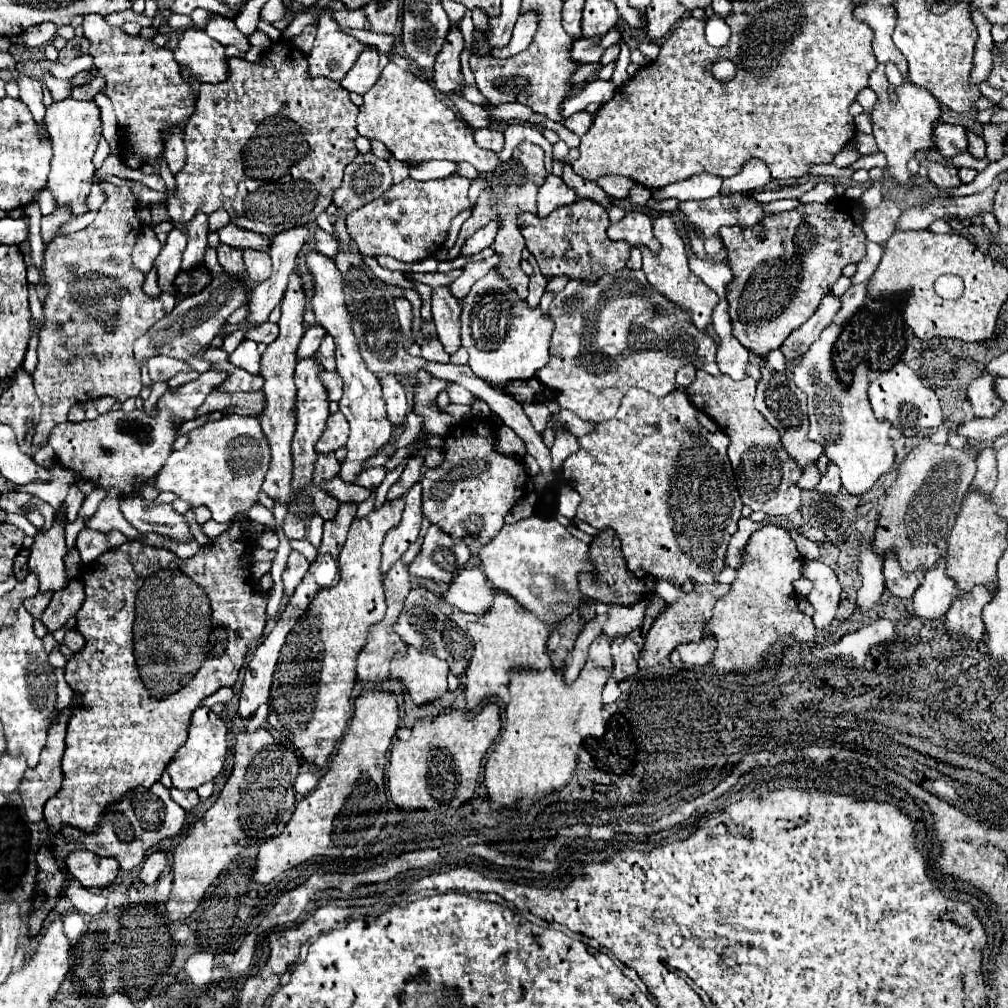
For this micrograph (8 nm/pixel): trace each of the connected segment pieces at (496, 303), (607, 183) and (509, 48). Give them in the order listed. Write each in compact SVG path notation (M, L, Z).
M495 268L471 286L461 312L461 344L469 350L469 368L493 388L503 388L507 380L533 378L549 360L553 320L541 306L531 308L513 288L491 288L491 284L501 284Z
M601 176L597 180L599 186L603 186L603 190L611 196L611 198L627 198L631 188L635 186L635 182L631 178L625 178L625 176Z
M529 12L529 14L525 14L517 20L511 42L501 50L493 48L490 53L497 58L509 58L509 56L525 50L531 44L531 38L533 38L535 30L537 30L537 16L535 16L535 12Z

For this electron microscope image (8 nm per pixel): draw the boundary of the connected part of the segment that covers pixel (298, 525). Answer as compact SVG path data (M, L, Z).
M289 512L285 516L285 522L283 522L283 532L287 538L295 538L295 540L303 540L307 536L307 526L305 522L295 514L295 512Z

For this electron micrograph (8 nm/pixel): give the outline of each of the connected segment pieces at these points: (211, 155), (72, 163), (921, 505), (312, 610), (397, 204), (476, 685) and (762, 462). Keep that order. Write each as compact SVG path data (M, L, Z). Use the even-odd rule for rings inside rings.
M287 48L287 52L281 52L279 56L271 54L273 52L263 52L261 62L229 58L227 80L219 84L201 84L195 112L185 126L187 160L175 174L177 188L175 192L167 192L165 202L149 204L151 208L165 208L179 224L187 224L195 212L211 214L217 208L225 208L231 214L233 224L267 236L315 222L317 216L325 212L333 192L343 180L345 166L359 154L355 148L355 120L359 108L349 100L349 92L341 88L339 82L311 78L307 56L301 50ZM293 180L301 180L301 186L291 186Z
M77 98L53 100L51 106L45 108L45 124L53 140L53 160L47 188L53 190L57 204L69 204L75 214L83 214L85 196L91 190L91 178L95 174L91 160L103 136L99 106L95 104L95 100L77 100Z
M923 436L899 462L897 480L887 488L879 510L875 532L875 550L879 554L895 550L899 564L907 572L925 570L945 554L949 532L975 476L973 450L971 444L957 450L951 444L935 444L929 436Z
M403 498L385 500L381 508L373 508L365 518L353 520L345 546L339 554L339 574L341 574L339 582L331 588L321 588L313 596L309 610L297 620L297 624L289 632L277 662L277 672L273 674L273 692L269 698L269 724L275 730L279 730L301 752L301 756L307 762L315 762L317 766L327 764L329 756L335 752L337 742L343 736L349 718L353 716L351 690L357 678L355 674L357 652L365 644L369 624L385 616L385 594L381 582L381 546L389 528L393 528L393 524L401 520L403 504L405 504Z
M459 174L427 182L407 178L399 184L393 184L383 196L349 214L345 220L347 230L351 238L357 240L361 254L389 254L401 262L419 262L431 258L443 248L453 218L471 208L467 198L469 184L471 182Z
M493 590L493 608L479 616L477 622L471 624L469 636L475 642L475 652L465 672L465 698L467 708L473 710L481 702L489 698L497 698L503 692L503 686L509 684L507 672L515 666L531 666L531 668L547 668L551 664L547 652L547 640L553 622L543 622L539 616L523 608L511 594L503 590Z
M697 370L695 380L683 388L689 396L691 404L711 416L719 430L723 430L729 438L729 460L735 470L737 486L741 492L743 504L751 510L761 510L769 516L785 516L799 508L801 490L797 480L801 476L799 464L781 448L781 436L777 428L769 426L763 414L753 406L755 398L755 380L751 376L743 380L733 380L727 374L711 376L705 370Z

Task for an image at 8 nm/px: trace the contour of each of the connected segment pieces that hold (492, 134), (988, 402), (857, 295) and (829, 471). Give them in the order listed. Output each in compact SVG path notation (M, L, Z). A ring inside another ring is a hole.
M477 128L475 130L475 142L477 146L493 152L501 152L503 148L503 134L493 128Z
M983 370L975 380L971 380L969 390L967 390L967 398L973 404L975 416L979 418L989 418L995 416L1005 402L1001 402L999 394L995 392L995 380L997 376L993 376L991 372Z
M863 282L863 284L853 284L843 296L841 296L841 312L837 312L837 316L833 318L833 322L837 324L843 324L845 320L849 320L859 306L865 304L865 298L867 298L867 284L869 282Z
M827 462L825 474L821 476L821 480L817 484L817 490L819 492L829 492L829 494L837 494L841 490L841 480L839 480L839 472L837 472L835 464Z

